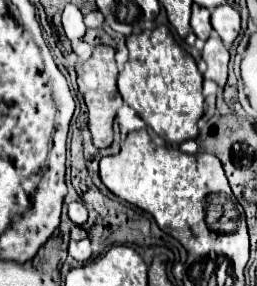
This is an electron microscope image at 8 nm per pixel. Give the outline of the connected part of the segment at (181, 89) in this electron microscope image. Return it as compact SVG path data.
M168 26L144 30L140 34L126 36L128 62L118 76L118 90L124 102L138 112L138 116L158 136L168 140L170 146L178 146L198 136L198 120L204 114L202 74L194 58L182 50Z

